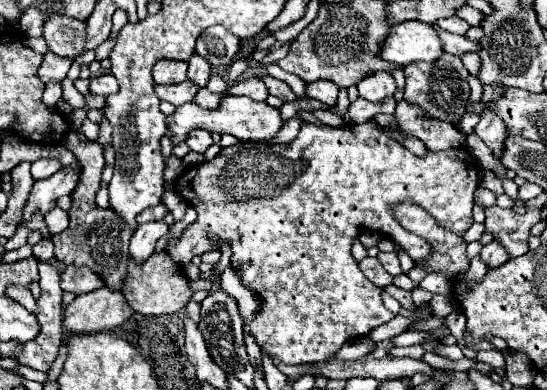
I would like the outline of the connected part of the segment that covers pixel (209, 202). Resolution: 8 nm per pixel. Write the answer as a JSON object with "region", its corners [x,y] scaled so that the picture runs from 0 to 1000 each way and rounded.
{"region":[[[556,310],[534,372],[497,372],[505,397],[519,397],[519,408],[541,408],[541,459],[534,459],[534,469],[527,469],[527,479],[505,500],[505,510],[424,510],[424,500],[402,479],[402,469],[410,469],[410,428],[417,428],[417,408],[424,408],[431,387],[446,387],[442,362],[428,377],[406,382],[391,413],[377,413],[344,433],[325,459],[322,495],[362,541],[362,562],[336,587],[333,613],[322,628],[303,633],[303,649],[335,687],[351,659],[388,638],[388,623],[377,603],[399,603],[402,623],[420,618],[428,644],[420,674],[428,695],[435,700],[442,731],[457,731],[479,767],[475,803],[461,823],[446,828],[446,849],[461,854],[468,879],[494,915],[512,921],[523,936],[607,921],[640,869],[673,859],[680,844],[720,818],[720,803],[709,797],[698,777],[695,741],[676,715],[669,715],[654,674],[644,669],[640,633],[644,618],[658,603],[658,587],[709,597],[709,608],[731,623],[731,633],[761,669],[782,659],[786,638],[771,608],[750,592],[735,592],[717,551],[720,526],[753,515],[834,603],[845,603],[867,572],[863,526],[867,490],[878,469],[878,428],[856,382],[826,377],[797,392],[782,387],[775,403],[761,403],[724,356],[691,331],[687,315],[600,326]]]}

